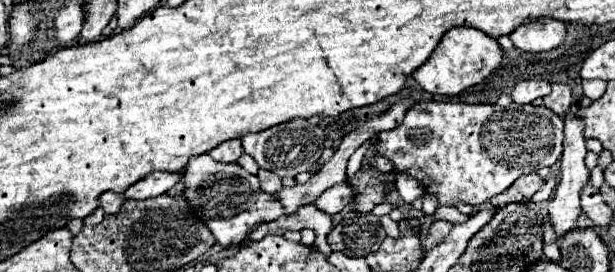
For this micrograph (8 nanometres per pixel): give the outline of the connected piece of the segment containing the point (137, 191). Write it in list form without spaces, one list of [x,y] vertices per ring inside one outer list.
[[[183,171],[179,173],[151,173],[145,179],[133,183],[133,187],[129,187],[123,195],[127,199],[149,199],[149,197],[157,197],[163,195],[165,191],[169,191],[175,183],[179,183]]]

